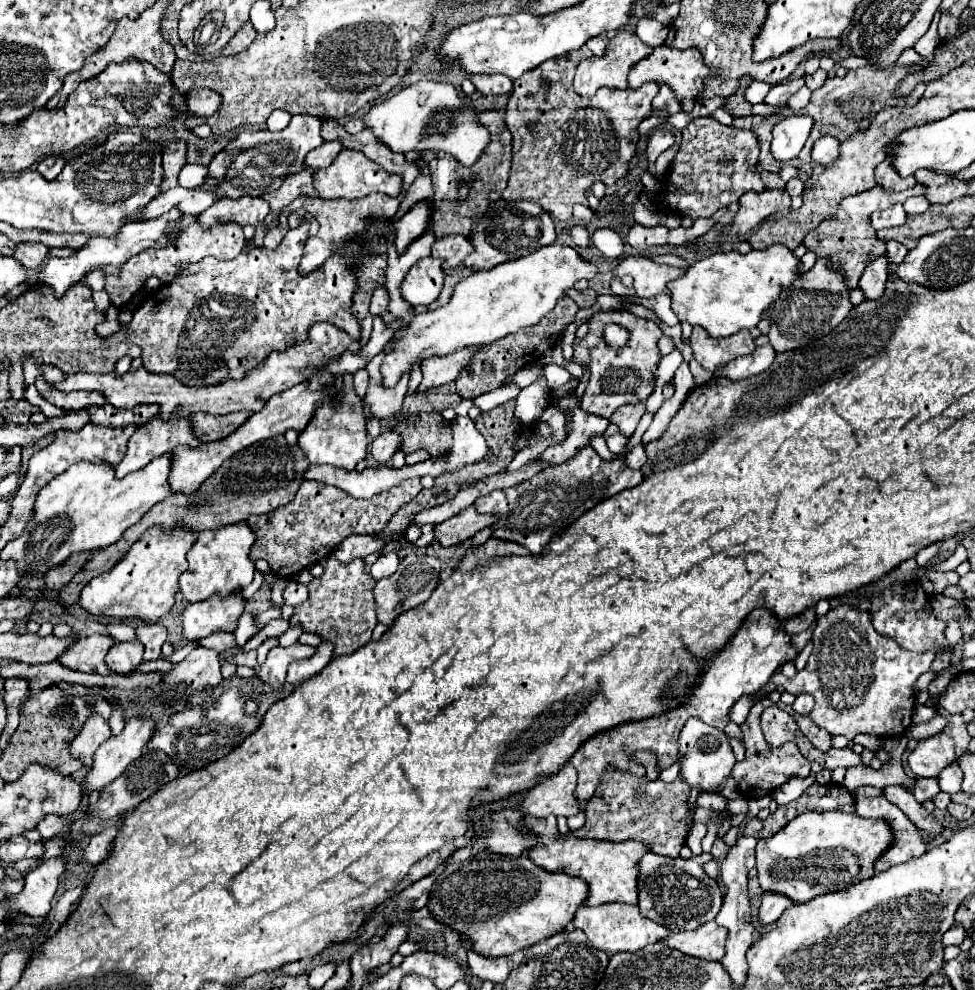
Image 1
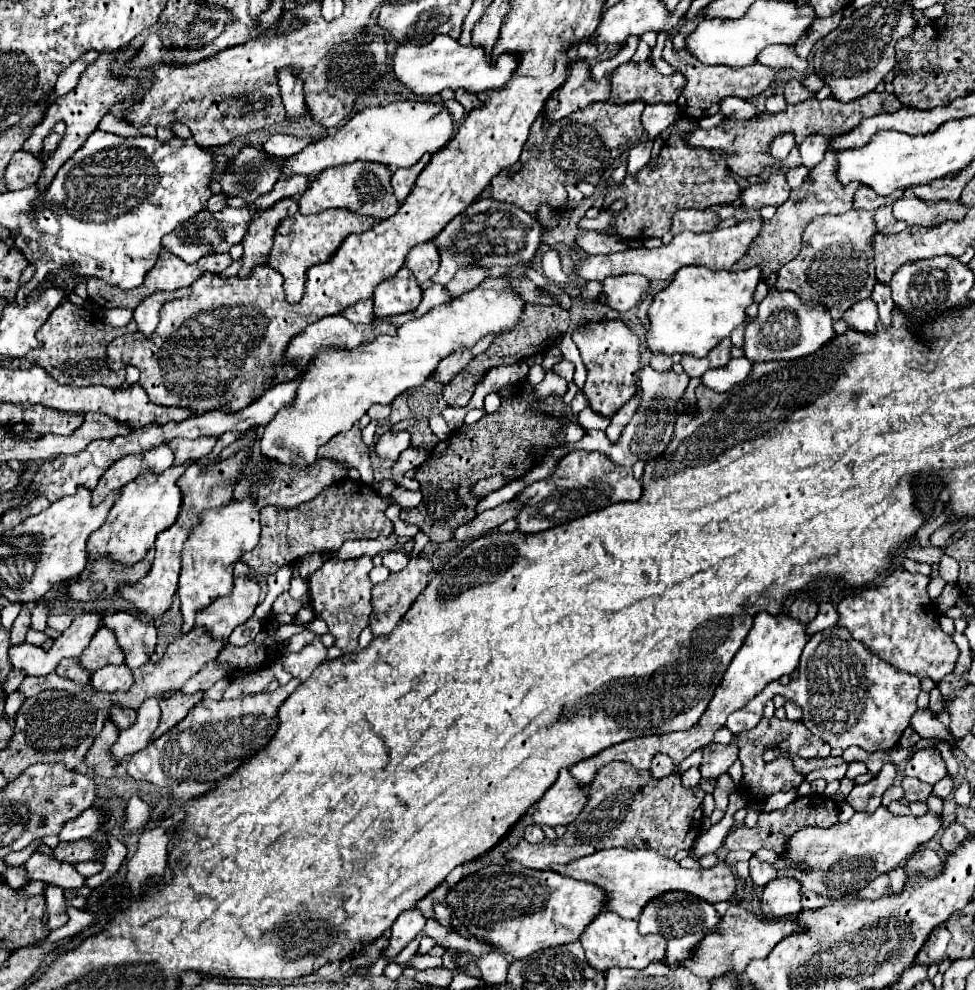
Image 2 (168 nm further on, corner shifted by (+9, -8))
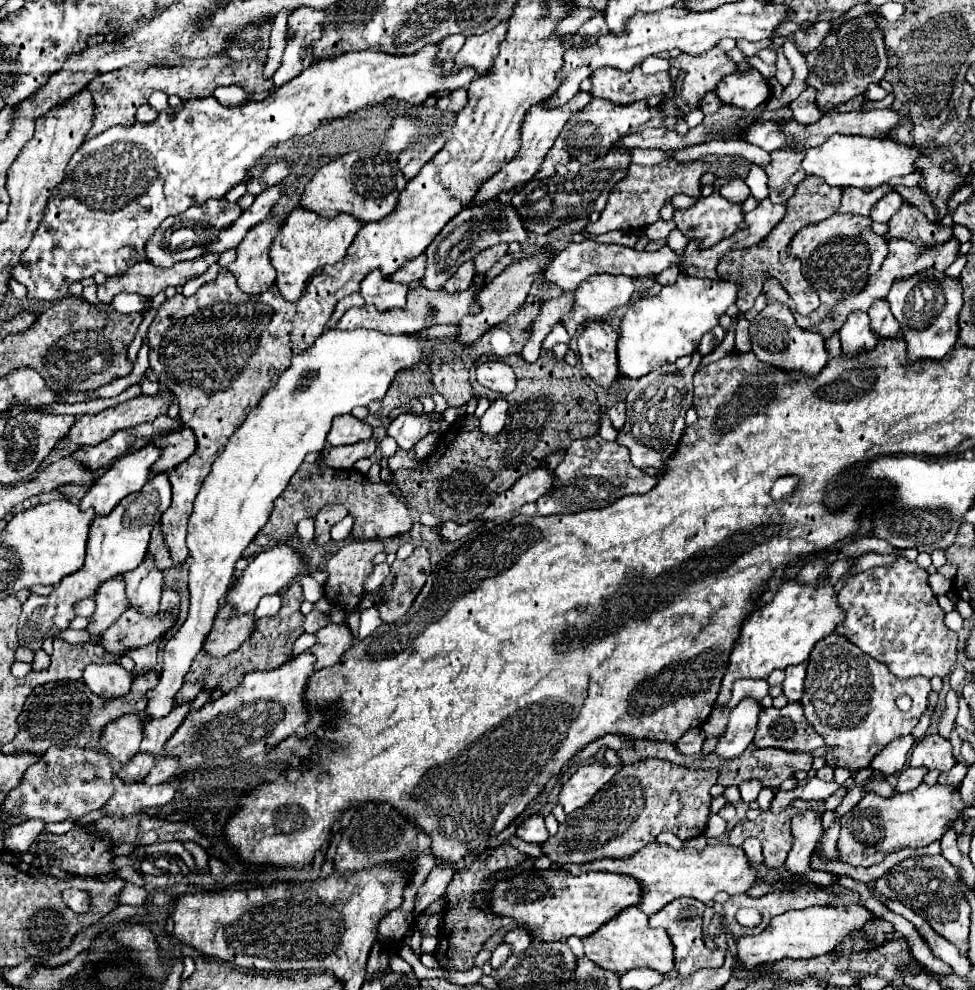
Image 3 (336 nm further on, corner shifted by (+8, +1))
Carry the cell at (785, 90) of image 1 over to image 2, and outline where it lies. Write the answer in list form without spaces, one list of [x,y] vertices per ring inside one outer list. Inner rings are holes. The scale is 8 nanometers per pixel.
[[[728,97],[720,105],[720,113],[724,113],[726,117],[734,117],[734,119],[752,119],[758,115],[758,109],[754,103],[746,101],[746,99]]]

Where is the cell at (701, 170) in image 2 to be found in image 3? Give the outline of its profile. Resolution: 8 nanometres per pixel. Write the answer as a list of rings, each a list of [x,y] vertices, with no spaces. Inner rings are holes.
[[[665,160],[657,166],[639,166],[631,164],[625,180],[615,184],[615,188],[609,194],[607,206],[601,212],[601,218],[595,224],[587,226],[587,232],[591,234],[605,234],[611,230],[621,230],[621,232],[639,232],[641,228],[647,228],[649,224],[657,222],[659,210],[667,200],[671,200],[675,194],[687,194],[687,196],[699,196],[701,194],[701,174],[709,170],[709,164],[697,160],[697,162],[675,162],[675,160]]]

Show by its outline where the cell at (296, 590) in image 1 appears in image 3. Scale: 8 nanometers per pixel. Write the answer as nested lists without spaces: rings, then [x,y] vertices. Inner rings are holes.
[[[309,576],[301,578],[301,586],[303,586],[303,592],[305,592],[305,600],[309,600],[309,602],[317,602],[323,594],[321,586],[315,580],[311,580]]]

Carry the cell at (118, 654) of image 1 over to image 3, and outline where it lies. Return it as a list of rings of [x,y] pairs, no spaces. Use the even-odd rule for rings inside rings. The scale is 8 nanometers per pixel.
[[[91,664],[85,668],[81,680],[83,684],[87,684],[87,688],[93,694],[105,700],[115,700],[127,694],[127,690],[131,688],[133,676],[131,672],[121,668],[121,664],[99,664],[99,666]]]

